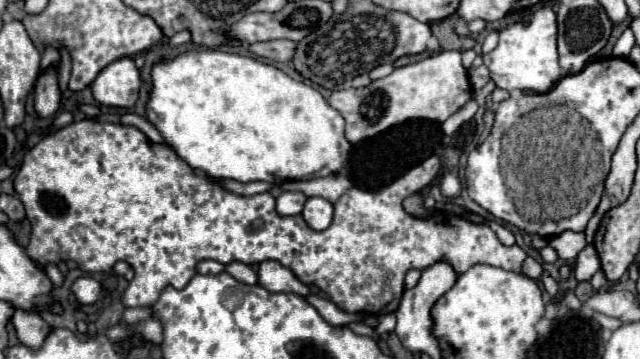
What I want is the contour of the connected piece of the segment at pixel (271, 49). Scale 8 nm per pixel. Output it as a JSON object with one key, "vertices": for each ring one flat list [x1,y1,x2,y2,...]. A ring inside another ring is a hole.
{"vertices":[[265,41,265,43,253,43,249,45,249,51,257,57,265,57,271,61,281,61,287,63,289,57,293,55,295,43,293,41]]}

